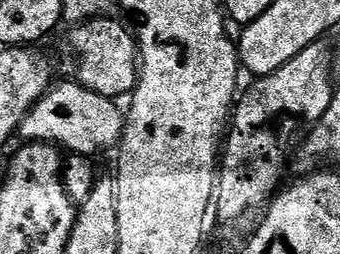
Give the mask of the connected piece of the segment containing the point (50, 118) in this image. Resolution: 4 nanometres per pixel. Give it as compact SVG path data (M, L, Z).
M77 80L66 82L63 86L55 85L47 90L46 95L26 113L20 134L26 142L49 142L52 146L57 146L70 154L84 154L94 156L98 146L117 147L122 141L124 131L124 114L118 111L119 103L112 98L105 98L96 92L89 90Z

